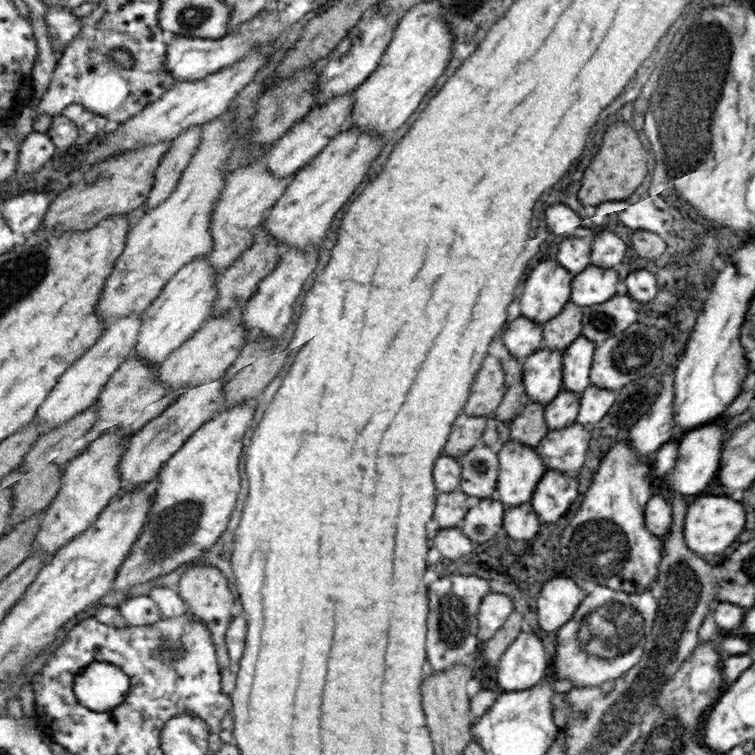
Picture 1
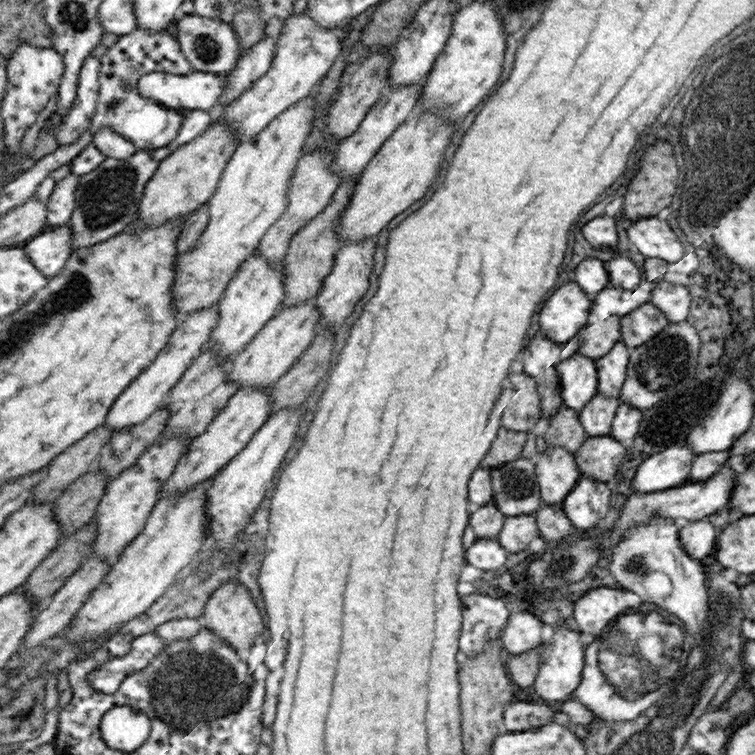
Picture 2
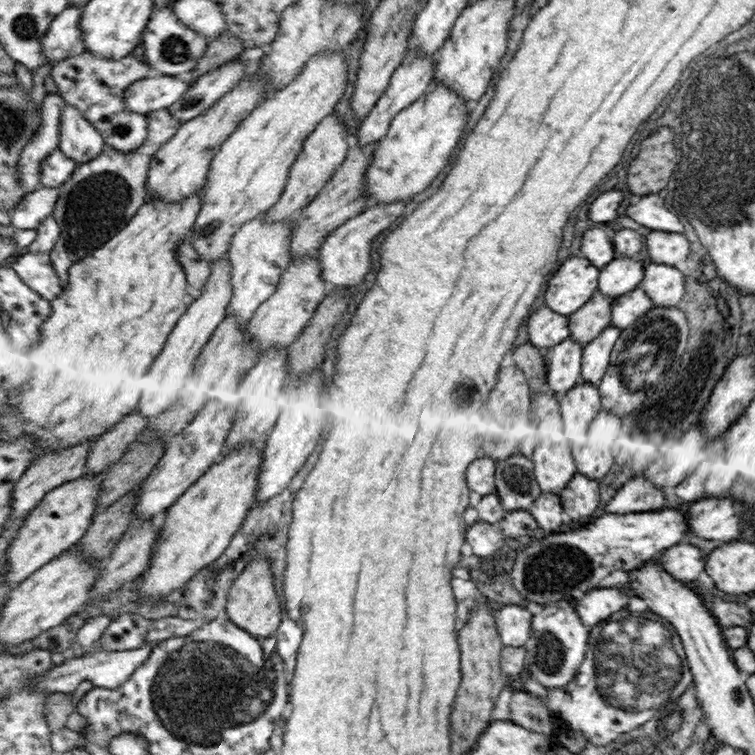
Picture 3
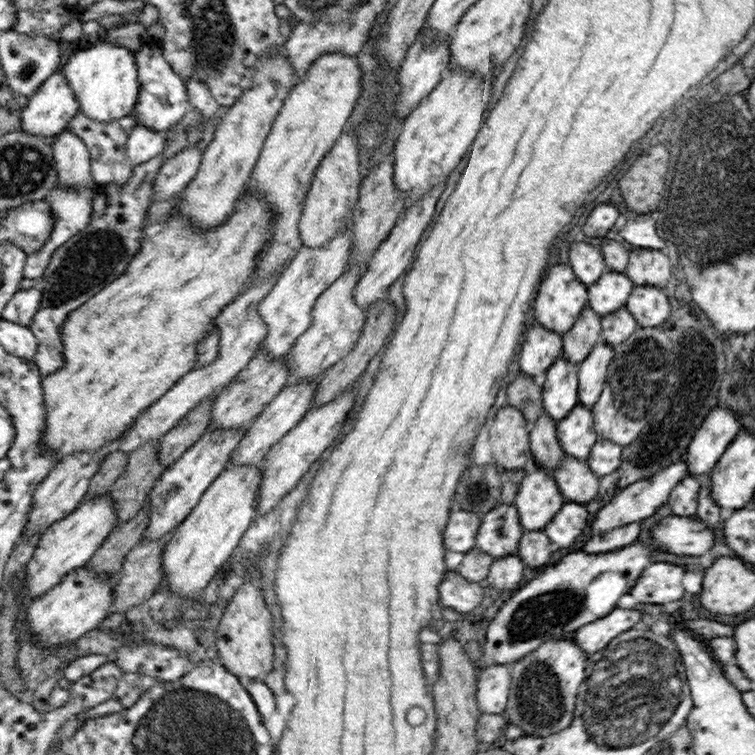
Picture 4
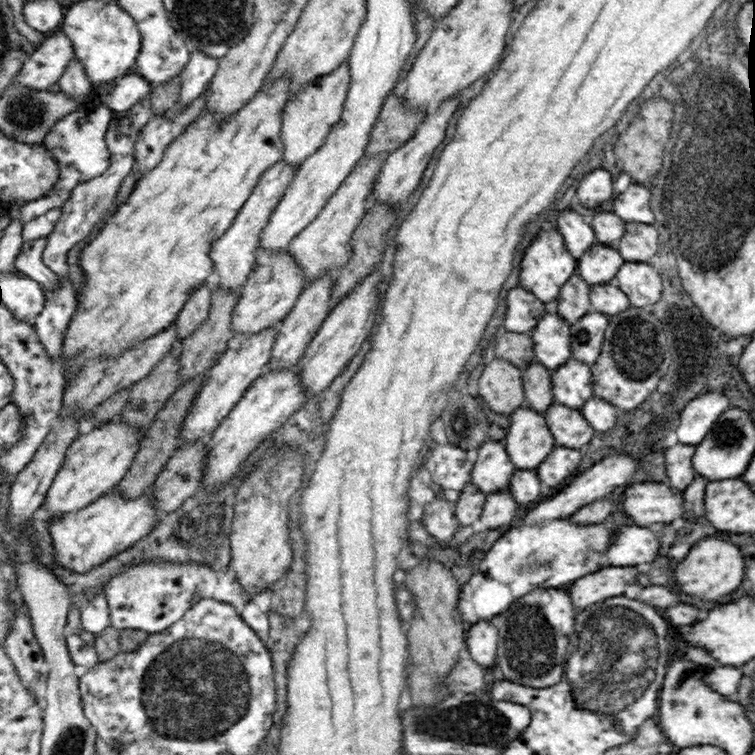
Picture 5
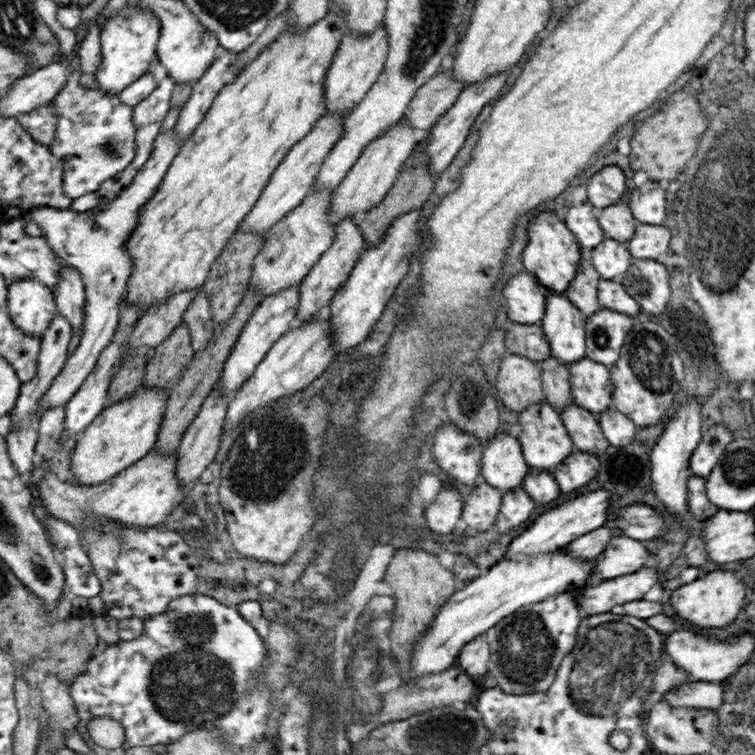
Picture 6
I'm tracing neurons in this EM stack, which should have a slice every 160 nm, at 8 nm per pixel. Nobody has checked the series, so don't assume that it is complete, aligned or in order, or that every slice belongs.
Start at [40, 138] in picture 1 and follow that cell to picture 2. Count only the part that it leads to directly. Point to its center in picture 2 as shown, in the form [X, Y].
[61, 208]

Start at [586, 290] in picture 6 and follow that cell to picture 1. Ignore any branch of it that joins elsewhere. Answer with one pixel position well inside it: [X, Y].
[557, 335]

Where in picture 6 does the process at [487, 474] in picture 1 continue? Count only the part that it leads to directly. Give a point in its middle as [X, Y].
[503, 466]

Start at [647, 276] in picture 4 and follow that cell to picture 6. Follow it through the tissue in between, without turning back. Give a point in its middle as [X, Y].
[649, 242]

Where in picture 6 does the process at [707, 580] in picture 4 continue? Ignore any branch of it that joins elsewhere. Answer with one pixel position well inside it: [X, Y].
[712, 600]

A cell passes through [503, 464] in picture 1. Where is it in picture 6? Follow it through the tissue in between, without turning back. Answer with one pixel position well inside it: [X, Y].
[544, 440]

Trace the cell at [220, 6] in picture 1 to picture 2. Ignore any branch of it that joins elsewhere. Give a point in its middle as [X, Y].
[210, 45]

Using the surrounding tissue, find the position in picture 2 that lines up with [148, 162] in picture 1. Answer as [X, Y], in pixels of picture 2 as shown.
[186, 190]

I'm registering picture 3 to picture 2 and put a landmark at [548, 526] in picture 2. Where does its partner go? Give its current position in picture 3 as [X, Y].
[546, 527]

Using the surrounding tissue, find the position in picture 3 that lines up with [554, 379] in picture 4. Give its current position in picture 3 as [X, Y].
[559, 345]

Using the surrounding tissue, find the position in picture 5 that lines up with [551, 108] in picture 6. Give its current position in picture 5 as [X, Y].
[535, 101]

